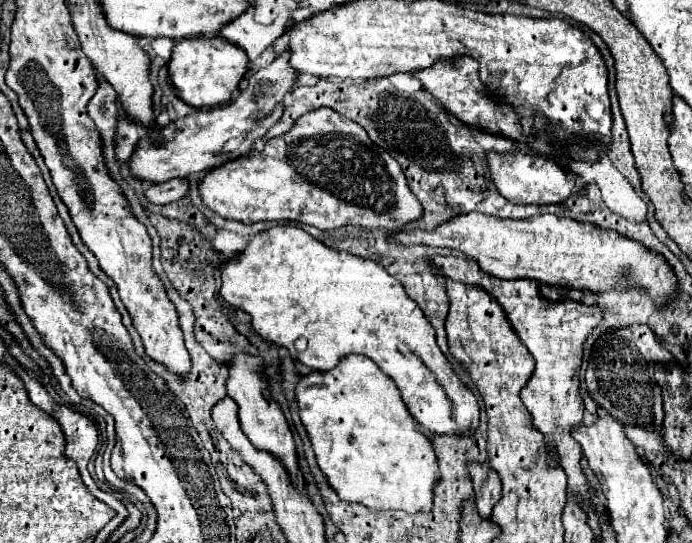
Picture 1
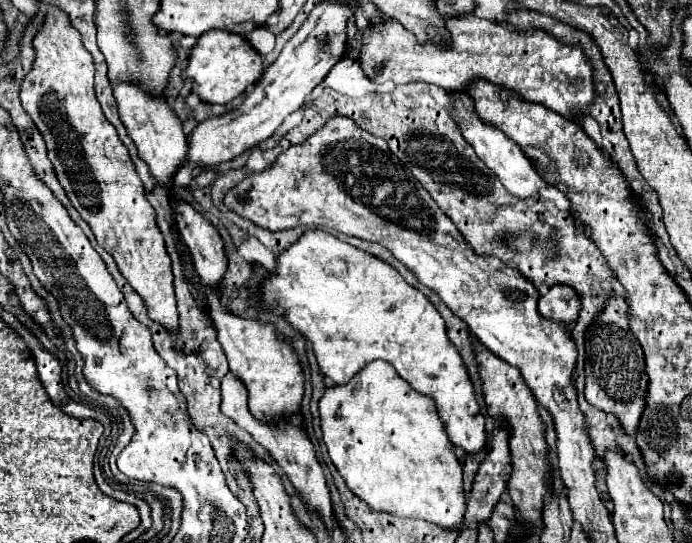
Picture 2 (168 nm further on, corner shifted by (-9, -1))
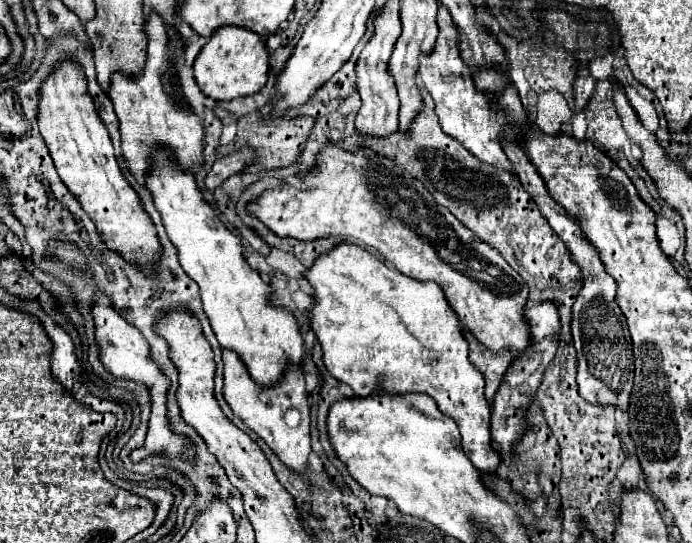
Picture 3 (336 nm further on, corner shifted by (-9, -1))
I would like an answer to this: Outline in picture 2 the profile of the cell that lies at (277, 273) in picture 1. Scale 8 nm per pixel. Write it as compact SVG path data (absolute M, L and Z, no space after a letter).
M308 230L294 246L278 256L276 270L270 274L270 278L264 280L262 298L264 304L276 302L280 308L286 308L288 322L298 332L302 332L308 342L314 344L320 372L332 378L336 384L348 384L354 374L358 374L358 370L362 370L366 364L374 360L386 360L416 392L434 398L438 414L444 420L446 432L454 446L462 448L468 454L476 454L486 446L484 416L480 414L474 386L460 352L446 334L446 324L440 312L390 264L338 240L330 232Z

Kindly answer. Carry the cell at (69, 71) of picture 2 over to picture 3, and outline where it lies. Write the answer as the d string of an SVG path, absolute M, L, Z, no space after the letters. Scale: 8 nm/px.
M72 58L56 62L40 86L38 128L56 164L58 176L76 196L80 206L86 208L86 214L92 218L100 240L108 250L118 252L120 258L130 262L142 274L156 274L160 270L162 244L158 242L154 222L148 218L136 190L126 182L116 162L110 134L106 126L102 126L102 118L98 118L94 98L90 98L86 74L82 74L82 68L76 66Z

